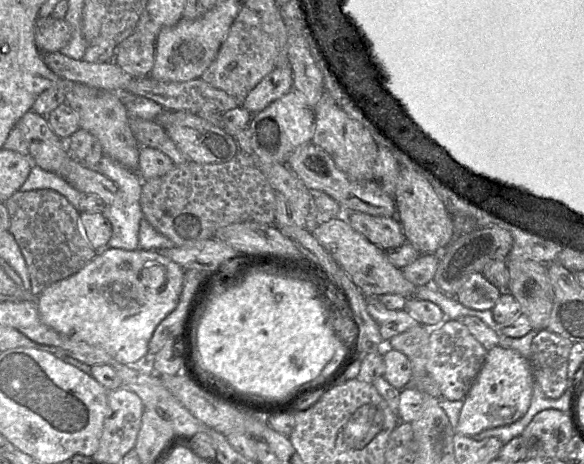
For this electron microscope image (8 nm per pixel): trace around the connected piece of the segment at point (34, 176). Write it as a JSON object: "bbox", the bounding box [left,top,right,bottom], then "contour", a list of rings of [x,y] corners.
{"bbox":[18,164,82,211],"contour":[[[33,164],[30,173],[18,191],[26,192],[31,190],[50,189],[63,195],[71,205],[79,211],[82,193],[77,191],[63,177],[45,171]]]}

